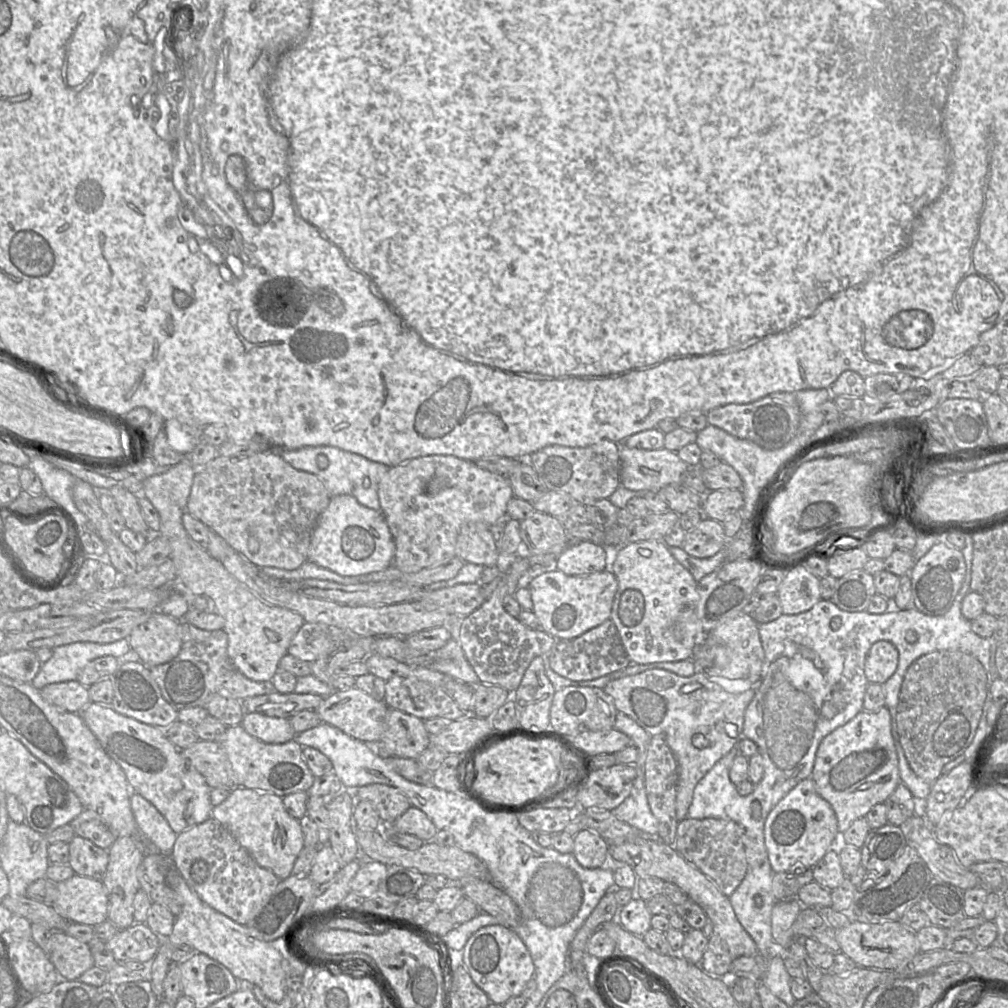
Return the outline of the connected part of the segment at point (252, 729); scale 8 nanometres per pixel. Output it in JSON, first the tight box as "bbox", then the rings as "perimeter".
{"bbox":[241,713,296,744],"perimeter":[[[246,713],[241,726],[251,736],[269,744],[286,743],[296,737],[289,719],[268,716],[263,713]]]}

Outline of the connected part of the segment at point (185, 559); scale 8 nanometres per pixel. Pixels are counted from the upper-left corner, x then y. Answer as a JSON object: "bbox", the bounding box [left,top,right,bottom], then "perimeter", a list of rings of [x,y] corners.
{"bbox":[141,457,305,681],"perimeter":[[[186,457],[167,471],[147,478],[141,493],[159,513],[158,534],[169,541],[170,559],[175,565],[177,580],[194,595],[208,597],[212,609],[224,618],[223,630],[228,636],[227,650],[233,665],[253,681],[271,681],[279,670],[280,659],[287,653],[291,640],[305,620],[297,612],[262,601],[187,534],[182,525],[182,514],[186,511],[196,470]]]}

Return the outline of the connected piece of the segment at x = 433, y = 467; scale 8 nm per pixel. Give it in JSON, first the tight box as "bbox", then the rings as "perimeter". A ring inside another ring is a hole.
{"bbox":[378,455,513,573],"perimeter":[[[429,455],[389,467],[379,482],[378,500],[395,544],[393,567],[404,573],[416,573],[449,562],[456,557],[455,545],[461,526],[466,522],[493,525],[507,515],[507,503],[513,496],[508,477],[481,469],[473,461],[455,456]]]}

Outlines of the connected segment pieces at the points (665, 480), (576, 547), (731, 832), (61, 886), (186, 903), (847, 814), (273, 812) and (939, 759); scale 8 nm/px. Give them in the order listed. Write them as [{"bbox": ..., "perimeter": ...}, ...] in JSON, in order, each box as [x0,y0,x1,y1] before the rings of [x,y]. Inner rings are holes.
[{"bbox":[620,448,690,492],"perimeter":[[[620,448],[620,483],[632,491],[658,492],[670,484],[681,484],[682,476],[690,467],[683,462],[676,452],[666,448],[645,450],[639,448]]]},{"bbox":[555,541,618,575],"perimeter":[[[589,541],[571,542],[555,561],[555,568],[566,575],[589,575],[610,569],[612,554],[618,548],[606,548]]]},{"bbox":[673,817,747,897],"perimeter":[[[686,817],[678,824],[673,848],[709,877],[727,897],[736,890],[746,875],[747,859],[742,841],[742,829],[732,820]]]},{"bbox":[52,874,108,926],"perimeter":[[[74,874],[56,884],[57,898],[52,903],[55,911],[65,920],[94,926],[103,923],[108,917],[108,897],[101,880]]]},{"bbox":[150,866,286,1002],"perimeter":[[[174,866],[166,875],[166,883],[181,898],[182,909],[175,917],[171,934],[162,938],[162,944],[151,962],[150,984],[154,995],[163,999],[162,984],[172,963],[171,953],[174,947],[188,945],[197,953],[203,953],[221,963],[238,981],[250,982],[260,987],[267,998],[280,1002],[286,992],[286,976],[282,969],[282,951],[277,942],[265,942],[252,937],[245,925],[237,924],[209,907],[187,885]]]},{"bbox":[810,707,901,833],"perimeter":[[[887,707],[877,711],[862,710],[824,737],[817,749],[810,778],[817,793],[833,808],[840,833],[855,820],[865,817],[874,805],[884,803],[901,782]]]},{"bbox":[211,787,304,881],"perimeter":[[[235,787],[224,802],[212,808],[211,817],[232,834],[259,866],[273,872],[281,881],[291,875],[295,860],[304,848],[304,837],[300,820],[286,812],[282,797]]]},{"bbox":[896,650,986,783],"perimeter":[[[939,650],[916,659],[900,688],[896,722],[900,743],[912,771],[933,783],[945,764],[962,755],[976,733],[986,698],[986,671],[969,653]]]}]

